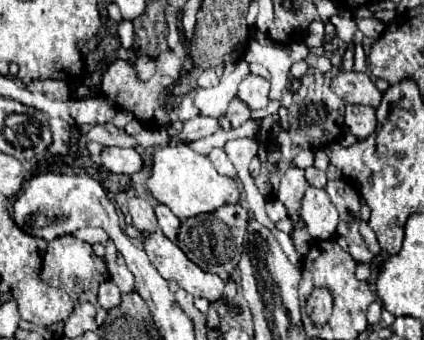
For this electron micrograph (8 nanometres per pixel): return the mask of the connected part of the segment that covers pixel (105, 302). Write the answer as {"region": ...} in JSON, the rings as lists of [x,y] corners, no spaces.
{"region":[[[104,281],[100,283],[100,289],[98,289],[98,303],[104,307],[104,309],[112,309],[120,303],[120,289],[112,283],[112,281]]]}

